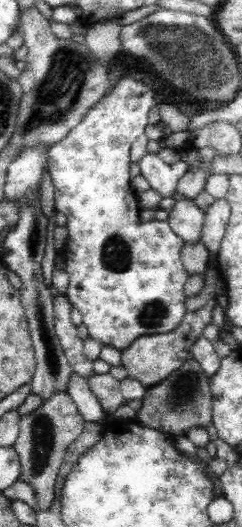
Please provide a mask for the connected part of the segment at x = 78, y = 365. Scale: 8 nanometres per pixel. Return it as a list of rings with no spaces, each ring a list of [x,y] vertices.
[[[66,293],[54,297],[55,330],[61,346],[64,348],[65,356],[74,370],[75,374],[88,379],[93,376],[93,361],[87,358],[83,352],[83,342],[77,335],[77,327],[73,325],[70,318],[71,304]]]

